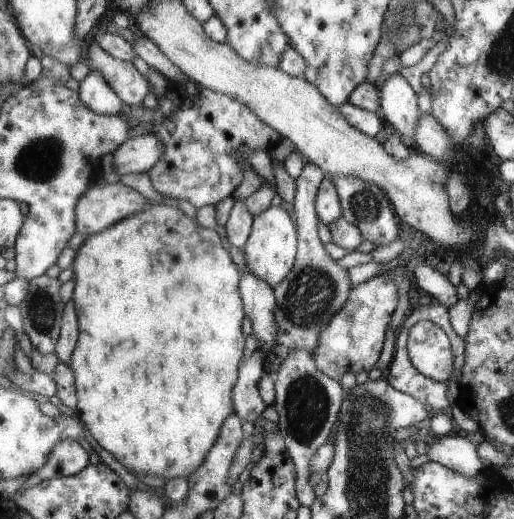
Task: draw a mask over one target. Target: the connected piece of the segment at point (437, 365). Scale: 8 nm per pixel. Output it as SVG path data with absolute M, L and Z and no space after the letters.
M420 321L411 328L409 355L414 366L430 379L448 381L455 370L451 338L433 321Z

